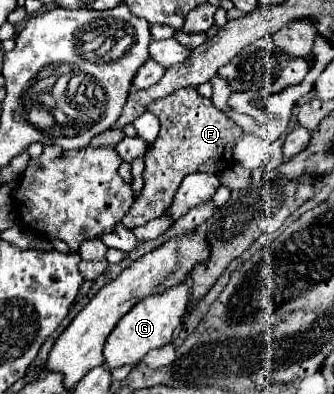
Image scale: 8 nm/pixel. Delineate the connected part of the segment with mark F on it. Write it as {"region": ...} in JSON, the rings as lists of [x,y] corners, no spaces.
{"region":[[[193,86],[159,98],[147,108],[147,112],[159,118],[161,130],[155,144],[145,152],[141,194],[121,220],[121,224],[129,230],[163,216],[169,208],[169,202],[173,202],[173,194],[177,194],[177,186],[187,174],[201,172],[203,168],[209,168],[211,174],[219,174],[233,166],[233,144],[243,132],[225,112],[215,108],[213,102],[203,98]]]}

